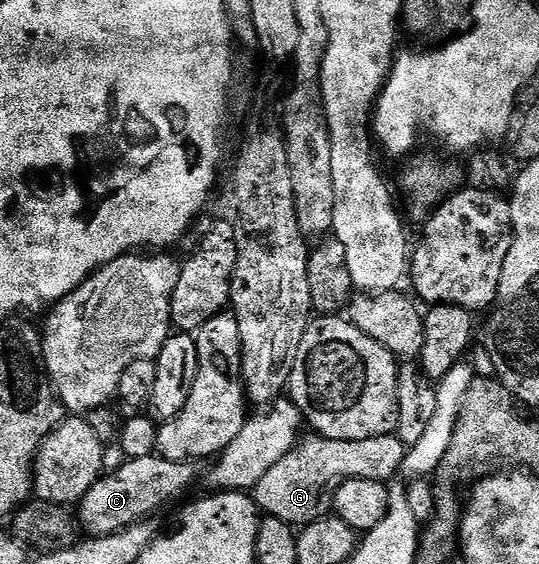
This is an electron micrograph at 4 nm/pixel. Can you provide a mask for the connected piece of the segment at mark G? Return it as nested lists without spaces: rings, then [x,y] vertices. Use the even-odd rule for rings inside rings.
[[[316,433],[310,436],[310,439],[302,438],[291,453],[283,457],[283,461],[275,461],[275,465],[271,465],[271,469],[267,469],[267,473],[263,473],[251,488],[251,498],[257,504],[258,512],[270,519],[304,525],[328,516],[333,506],[333,495],[345,482],[362,479],[388,484],[389,478],[400,472],[407,450],[406,444],[396,434],[367,437],[363,441],[323,439]]]

